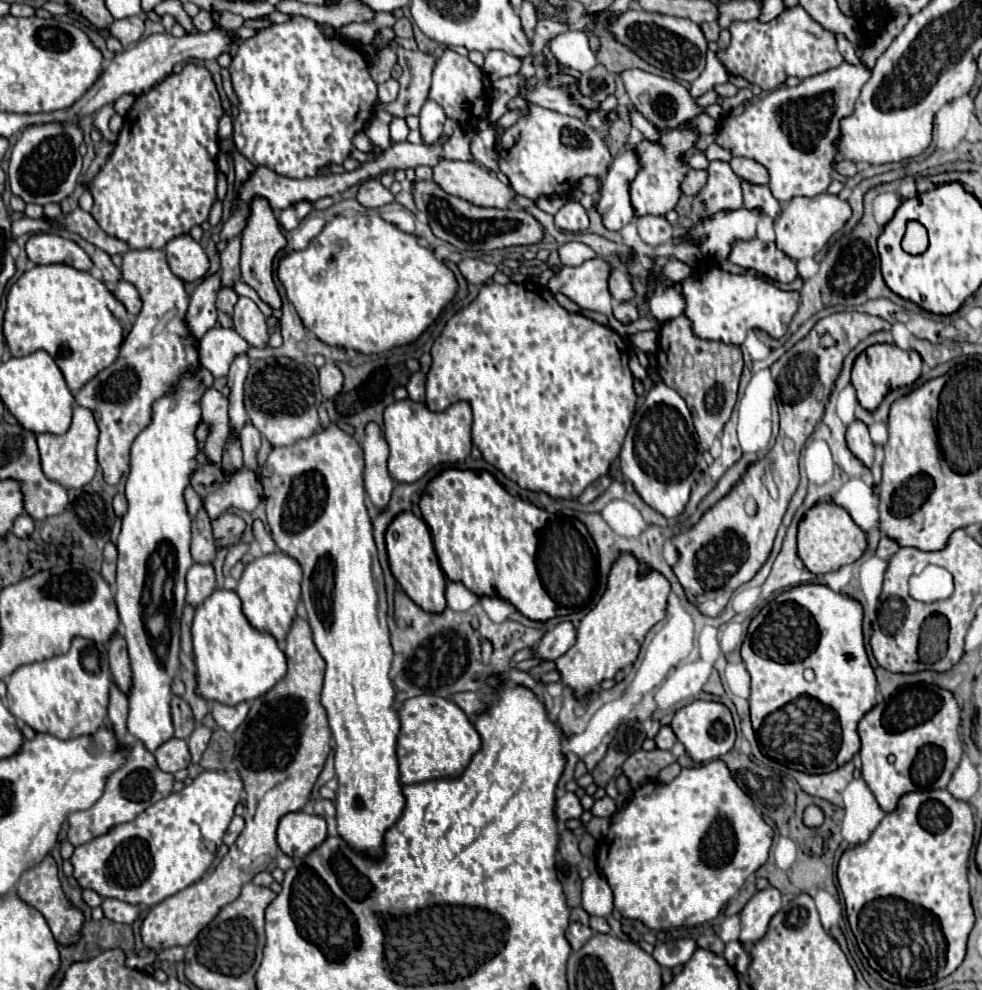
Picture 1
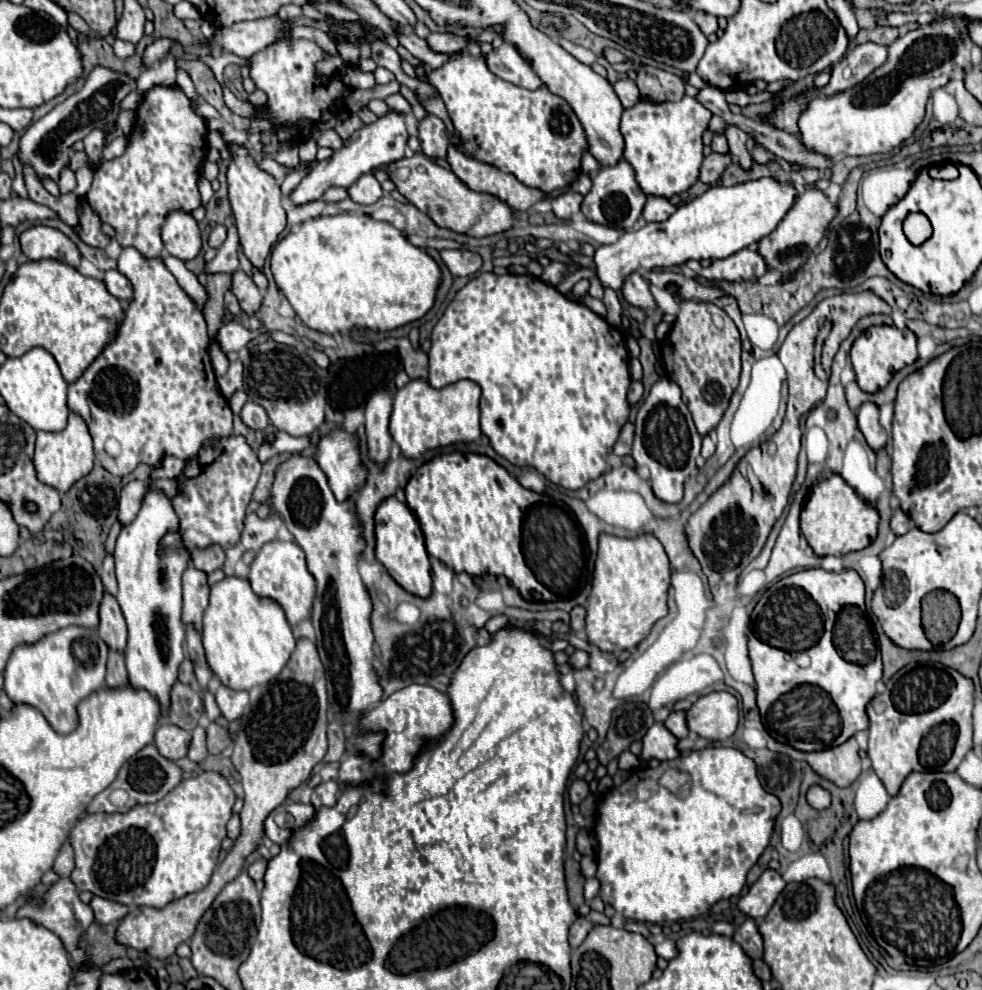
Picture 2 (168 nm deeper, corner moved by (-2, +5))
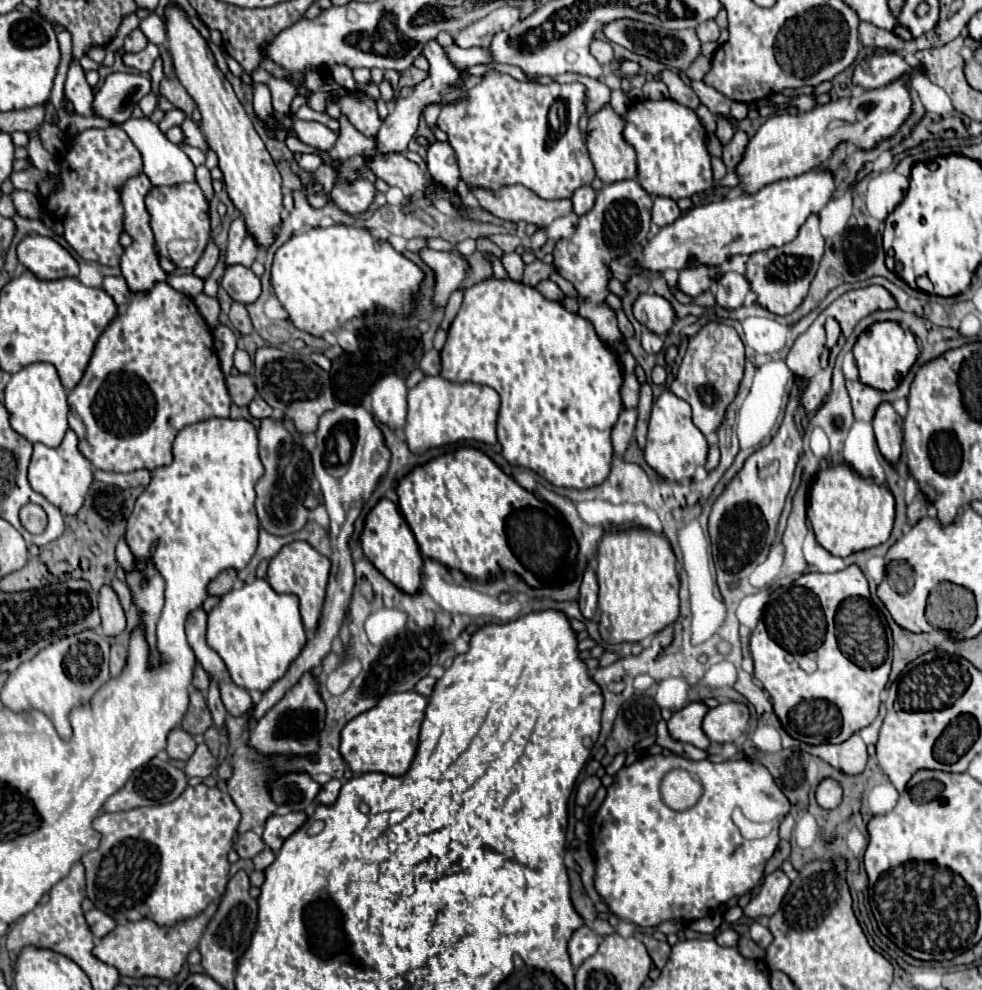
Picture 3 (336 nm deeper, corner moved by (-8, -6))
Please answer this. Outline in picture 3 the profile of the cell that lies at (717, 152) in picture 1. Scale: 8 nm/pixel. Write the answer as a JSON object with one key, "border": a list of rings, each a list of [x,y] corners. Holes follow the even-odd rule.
{"border":[[[701,105],[697,111],[695,111],[697,115],[699,115],[699,119],[701,119],[701,123],[705,125],[705,129],[707,129],[707,133],[715,133],[715,127],[717,127],[717,121],[715,121],[715,117],[713,117],[713,113],[705,107],[705,105]]]}

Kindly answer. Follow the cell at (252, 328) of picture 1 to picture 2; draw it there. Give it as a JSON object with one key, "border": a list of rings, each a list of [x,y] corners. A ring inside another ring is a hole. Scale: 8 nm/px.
{"border":[[[235,270],[233,272],[231,292],[237,296],[243,312],[253,314],[255,310],[259,310],[259,306],[261,306],[261,292],[255,286],[255,282],[251,280],[251,276],[247,276],[243,270]]]}

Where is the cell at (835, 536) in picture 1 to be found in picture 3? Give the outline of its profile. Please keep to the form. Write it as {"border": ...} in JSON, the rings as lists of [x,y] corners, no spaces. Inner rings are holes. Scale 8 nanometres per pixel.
{"border":[[[839,465],[819,471],[811,489],[807,517],[815,539],[823,549],[837,557],[849,557],[851,553],[877,547],[889,539],[895,517],[895,501],[889,489],[875,485],[871,479],[861,479],[847,465]]]}

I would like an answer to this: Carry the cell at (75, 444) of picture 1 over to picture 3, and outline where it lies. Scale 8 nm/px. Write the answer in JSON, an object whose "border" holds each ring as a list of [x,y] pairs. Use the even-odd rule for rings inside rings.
{"border":[[[73,429],[67,431],[59,447],[47,447],[43,443],[33,445],[33,457],[29,463],[29,483],[37,493],[47,497],[47,501],[51,501],[63,513],[75,515],[81,509],[85,493],[93,483],[93,465],[79,451],[79,437]]]}

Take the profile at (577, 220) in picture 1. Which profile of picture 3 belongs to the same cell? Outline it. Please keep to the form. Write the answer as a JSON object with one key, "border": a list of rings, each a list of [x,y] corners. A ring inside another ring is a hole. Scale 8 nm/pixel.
{"border":[[[581,187],[581,189],[577,189],[573,193],[571,201],[573,201],[573,213],[577,217],[585,215],[593,207],[593,203],[595,203],[595,191],[593,191],[593,187]]]}

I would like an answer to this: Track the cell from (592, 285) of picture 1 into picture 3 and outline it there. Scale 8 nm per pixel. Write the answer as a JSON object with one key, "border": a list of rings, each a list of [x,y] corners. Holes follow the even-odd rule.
{"border":[[[821,169],[807,171],[793,179],[781,179],[761,187],[755,195],[721,199],[699,205],[683,213],[675,223],[647,241],[641,255],[635,259],[639,269],[663,273],[667,269],[683,271],[699,265],[719,267],[737,255],[751,255],[771,247],[783,247],[797,237],[799,227],[811,213],[819,213],[833,197],[833,175]]]}

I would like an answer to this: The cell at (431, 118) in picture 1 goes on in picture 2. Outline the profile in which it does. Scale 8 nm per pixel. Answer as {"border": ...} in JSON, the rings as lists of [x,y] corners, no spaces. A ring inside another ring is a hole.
{"border":[[[429,114],[419,122],[419,142],[423,148],[423,154],[429,158],[445,158],[447,148],[451,144],[447,128],[441,118]]]}

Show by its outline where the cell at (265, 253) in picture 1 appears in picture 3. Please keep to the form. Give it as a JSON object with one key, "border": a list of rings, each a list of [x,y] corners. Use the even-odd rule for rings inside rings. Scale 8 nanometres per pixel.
{"border":[[[167,7],[167,41],[169,53],[173,57],[175,73],[185,87],[185,91],[195,99],[203,119],[201,129],[207,137],[209,147],[219,157],[219,169],[223,171],[223,179],[227,185],[229,199],[243,215],[247,231],[255,239],[261,249],[269,249],[277,239],[277,229],[281,227],[281,211],[283,211],[283,195],[281,195],[281,175],[267,153],[261,137],[257,135],[251,117],[245,113],[243,105],[235,97],[229,81],[217,69],[217,61],[207,45],[207,41],[199,35],[199,31],[187,21],[185,13],[179,7]]]}

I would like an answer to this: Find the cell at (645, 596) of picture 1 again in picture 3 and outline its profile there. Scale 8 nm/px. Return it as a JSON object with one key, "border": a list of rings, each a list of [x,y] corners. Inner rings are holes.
{"border":[[[631,529],[627,533],[605,533],[597,549],[599,581],[599,633],[609,645],[639,643],[679,617],[679,577],[669,543],[653,531]]]}

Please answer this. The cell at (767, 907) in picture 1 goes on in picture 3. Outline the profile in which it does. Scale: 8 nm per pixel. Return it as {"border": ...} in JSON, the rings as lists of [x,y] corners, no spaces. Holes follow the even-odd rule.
{"border":[[[777,869],[771,875],[765,877],[759,893],[749,901],[749,905],[743,909],[743,913],[751,919],[757,917],[771,917],[779,907],[789,889],[789,879],[787,875]]]}

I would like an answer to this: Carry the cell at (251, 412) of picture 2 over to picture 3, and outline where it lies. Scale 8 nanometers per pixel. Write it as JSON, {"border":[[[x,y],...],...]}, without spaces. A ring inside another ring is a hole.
{"border":[[[257,397],[257,399],[253,399],[249,403],[249,413],[251,413],[253,419],[259,419],[261,421],[261,419],[269,419],[273,415],[273,409],[261,397]]]}

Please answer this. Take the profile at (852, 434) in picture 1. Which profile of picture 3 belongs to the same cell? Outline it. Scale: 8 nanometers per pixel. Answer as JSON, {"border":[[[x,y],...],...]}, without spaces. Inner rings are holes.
{"border":[[[881,403],[877,407],[873,417],[873,431],[881,455],[889,463],[897,463],[903,451],[903,431],[901,431],[901,417],[893,411],[889,403]]]}

